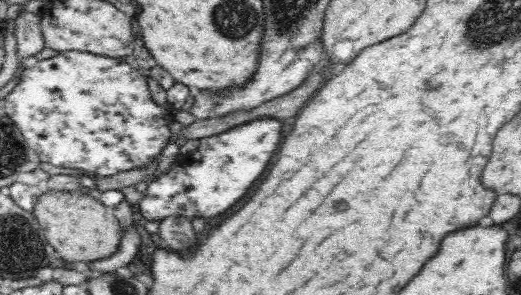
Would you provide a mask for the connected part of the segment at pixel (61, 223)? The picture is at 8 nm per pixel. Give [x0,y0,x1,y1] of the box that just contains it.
[32,191,122,267]

